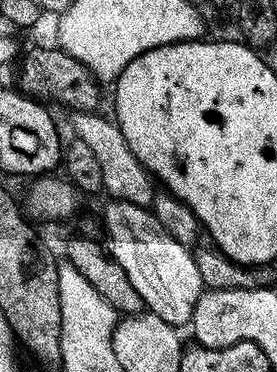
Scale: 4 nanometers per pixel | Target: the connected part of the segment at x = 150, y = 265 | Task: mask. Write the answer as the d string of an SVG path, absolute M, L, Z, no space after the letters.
M119 201L109 204L102 211L107 254L126 269L126 277L130 277L134 289L138 289L138 297L142 297L151 314L162 317L162 321L177 329L183 328L183 323L184 326L191 324L194 305L206 290L192 251L174 241L149 208Z

